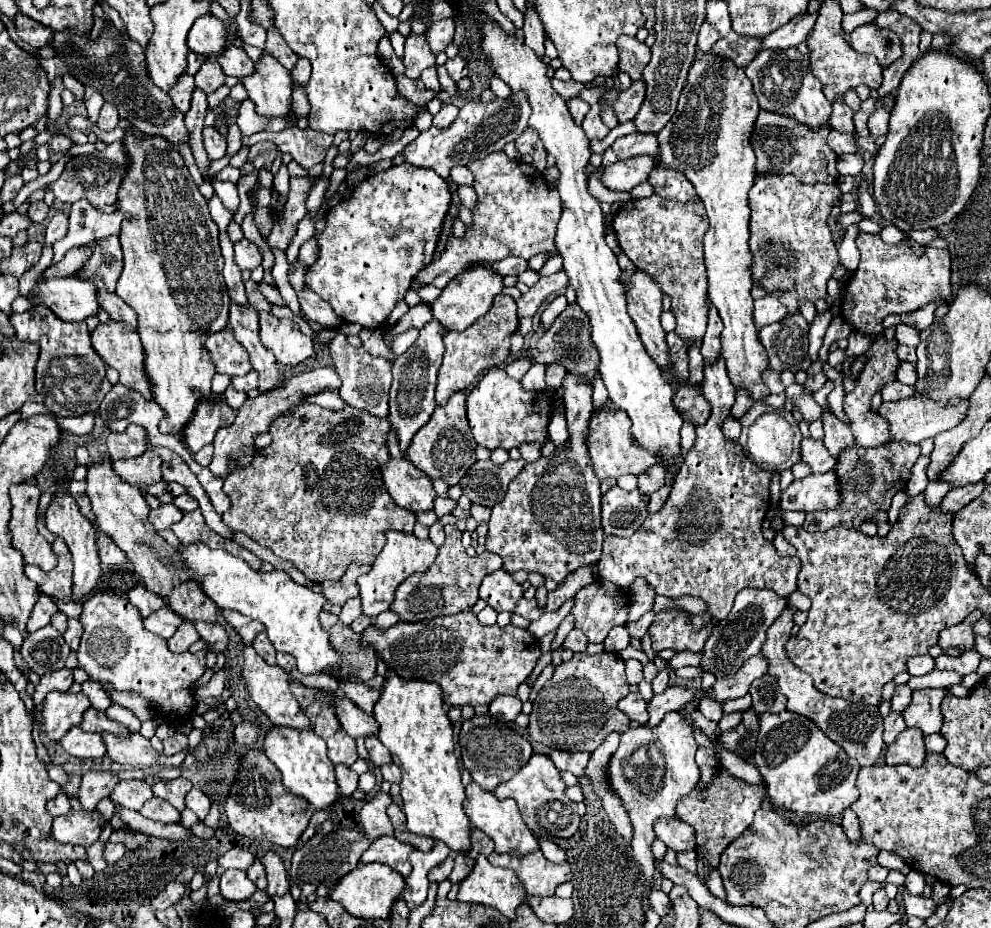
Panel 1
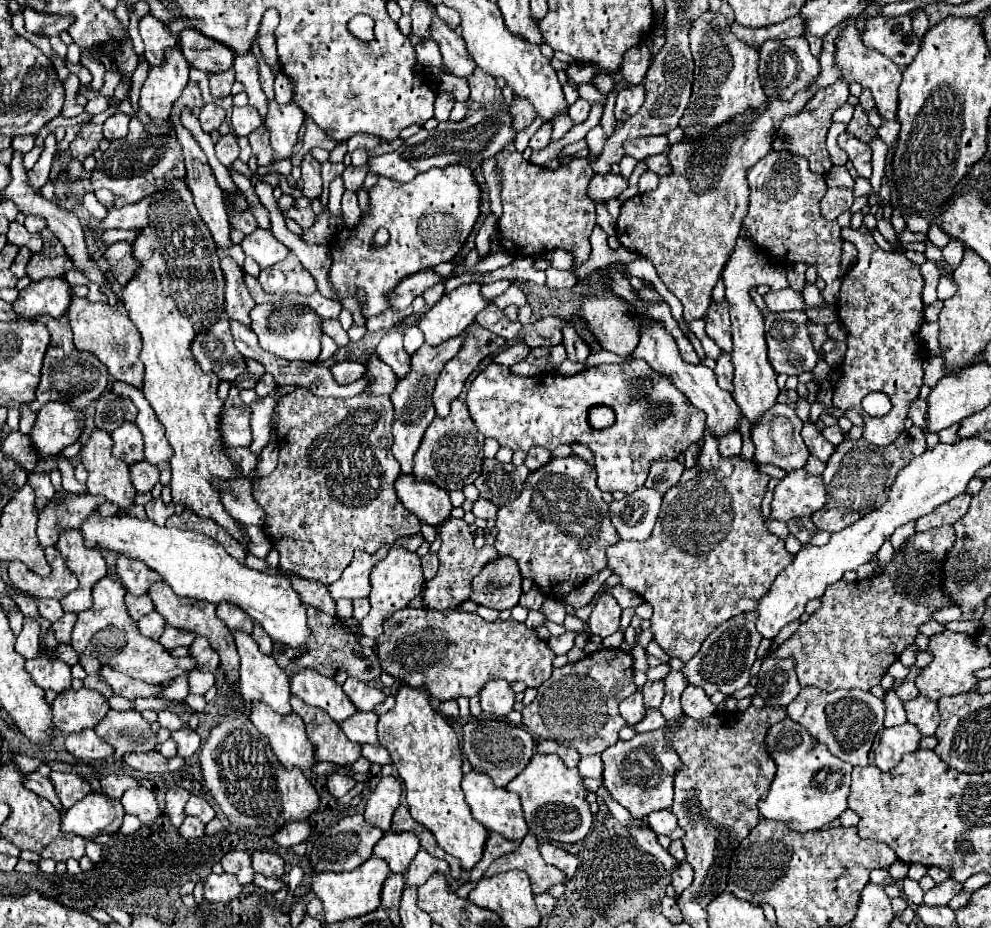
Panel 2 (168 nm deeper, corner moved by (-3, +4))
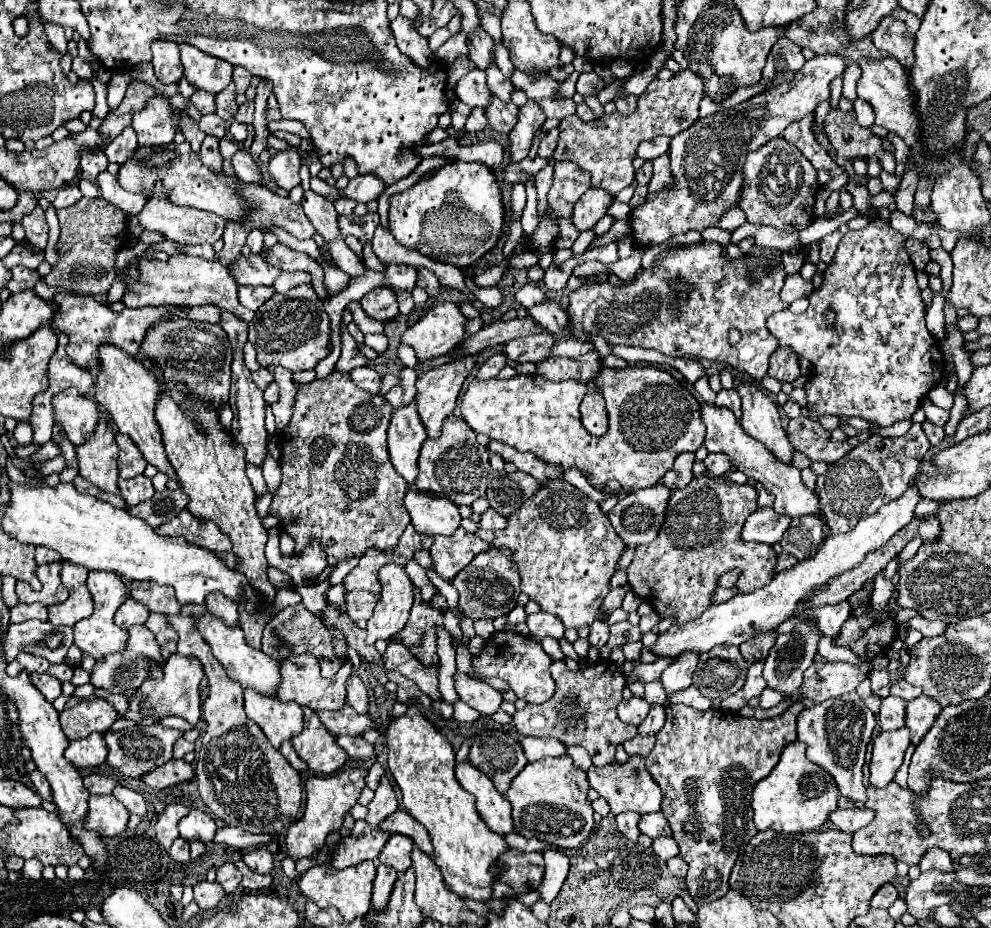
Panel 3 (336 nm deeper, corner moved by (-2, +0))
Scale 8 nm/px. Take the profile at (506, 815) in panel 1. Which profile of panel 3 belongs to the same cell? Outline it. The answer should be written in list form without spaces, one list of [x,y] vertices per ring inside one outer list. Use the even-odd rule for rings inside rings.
[[[466,760],[464,764],[456,766],[456,780],[466,792],[474,794],[476,810],[490,830],[502,836],[514,832],[512,806],[506,796],[494,788],[492,780],[486,774],[482,774]]]

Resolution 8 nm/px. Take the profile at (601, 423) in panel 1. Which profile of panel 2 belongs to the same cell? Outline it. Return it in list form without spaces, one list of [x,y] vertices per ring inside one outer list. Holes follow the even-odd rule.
[[[629,360],[629,362],[623,362],[623,364],[601,364],[601,366],[589,368],[589,370],[581,372],[581,374],[569,376],[569,378],[565,378],[565,376],[561,376],[561,374],[517,376],[517,374],[513,374],[509,368],[491,362],[491,364],[487,364],[487,366],[477,374],[477,378],[473,380],[473,384],[471,384],[471,388],[469,388],[467,396],[465,396],[465,404],[467,404],[467,408],[469,408],[469,414],[471,414],[471,418],[473,418],[473,422],[475,422],[475,426],[479,428],[479,432],[485,434],[485,436],[489,436],[489,438],[495,438],[501,446],[507,446],[507,448],[511,448],[513,452],[515,452],[515,450],[525,450],[525,452],[527,452],[527,450],[533,448],[533,446],[543,446],[543,448],[547,448],[547,450],[555,450],[555,448],[561,446],[561,444],[583,444],[583,446],[587,446],[587,448],[595,454],[597,486],[599,486],[599,490],[603,490],[603,492],[605,492],[605,490],[607,490],[607,492],[621,490],[621,492],[625,492],[625,494],[631,494],[633,490],[637,490],[639,486],[645,484],[647,474],[649,474],[649,464],[651,464],[651,460],[675,460],[675,458],[677,458],[679,454],[683,454],[691,444],[699,442],[699,440],[703,438],[703,432],[705,432],[705,416],[703,416],[703,412],[701,412],[701,410],[695,410],[695,406],[691,406],[691,402],[687,402],[687,396],[685,396],[681,390],[677,390],[671,382],[667,382],[667,378],[659,378],[659,374],[653,374],[651,366],[649,366],[647,362],[643,362],[643,360]],[[631,378],[649,378],[649,380],[653,382],[653,386],[651,386],[651,390],[647,390],[647,394],[631,394]],[[601,404],[611,406],[611,408],[615,410],[615,414],[617,414],[617,422],[615,422],[609,430],[593,430],[593,428],[589,426],[589,422],[587,422],[587,410],[589,410],[591,406],[601,406]]]

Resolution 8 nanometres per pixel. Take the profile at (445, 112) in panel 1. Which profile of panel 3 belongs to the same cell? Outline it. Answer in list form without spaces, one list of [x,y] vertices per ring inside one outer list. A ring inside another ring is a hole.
[[[474,108],[466,120],[466,130],[472,130],[472,132],[478,132],[478,130],[484,130],[488,126],[486,122],[486,116],[484,116],[484,110],[482,108]]]

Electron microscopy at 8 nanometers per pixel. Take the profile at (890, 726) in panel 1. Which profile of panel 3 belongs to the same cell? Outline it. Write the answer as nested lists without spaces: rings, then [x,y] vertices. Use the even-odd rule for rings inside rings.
[[[888,696],[882,700],[878,712],[878,724],[882,730],[898,730],[904,726],[904,714],[906,714],[906,702],[902,698]]]

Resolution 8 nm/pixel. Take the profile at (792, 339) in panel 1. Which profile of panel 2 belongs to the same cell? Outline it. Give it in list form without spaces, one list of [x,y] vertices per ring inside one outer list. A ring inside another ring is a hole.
[[[756,287],[751,289],[751,298],[759,306],[763,320],[765,320],[765,340],[767,340],[767,350],[769,350],[769,362],[775,368],[777,374],[787,374],[787,376],[799,376],[801,372],[813,370],[817,364],[817,352],[813,348],[811,336],[807,332],[807,314],[805,312],[771,312],[767,310],[763,298],[757,294]]]

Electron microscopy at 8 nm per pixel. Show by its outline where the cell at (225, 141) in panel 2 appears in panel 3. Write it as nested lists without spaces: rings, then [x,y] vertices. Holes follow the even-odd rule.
[[[238,150],[232,158],[232,168],[236,172],[236,176],[244,182],[252,182],[252,184],[260,184],[262,182],[262,174],[260,174],[260,168],[258,168],[258,162],[244,150]]]

